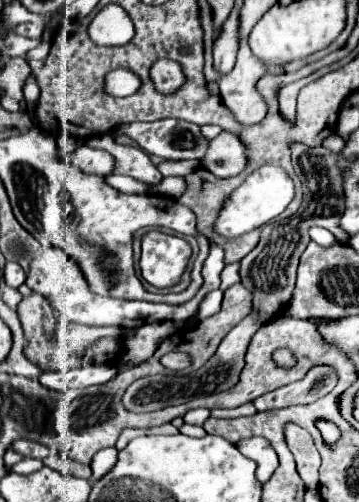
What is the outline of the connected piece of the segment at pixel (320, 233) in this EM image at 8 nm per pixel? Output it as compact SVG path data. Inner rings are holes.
M310 227L310 239L316 241L316 243L320 243L320 245L326 245L326 247L332 245L332 243L336 243L334 235L328 233L328 229L324 229L324 227Z

